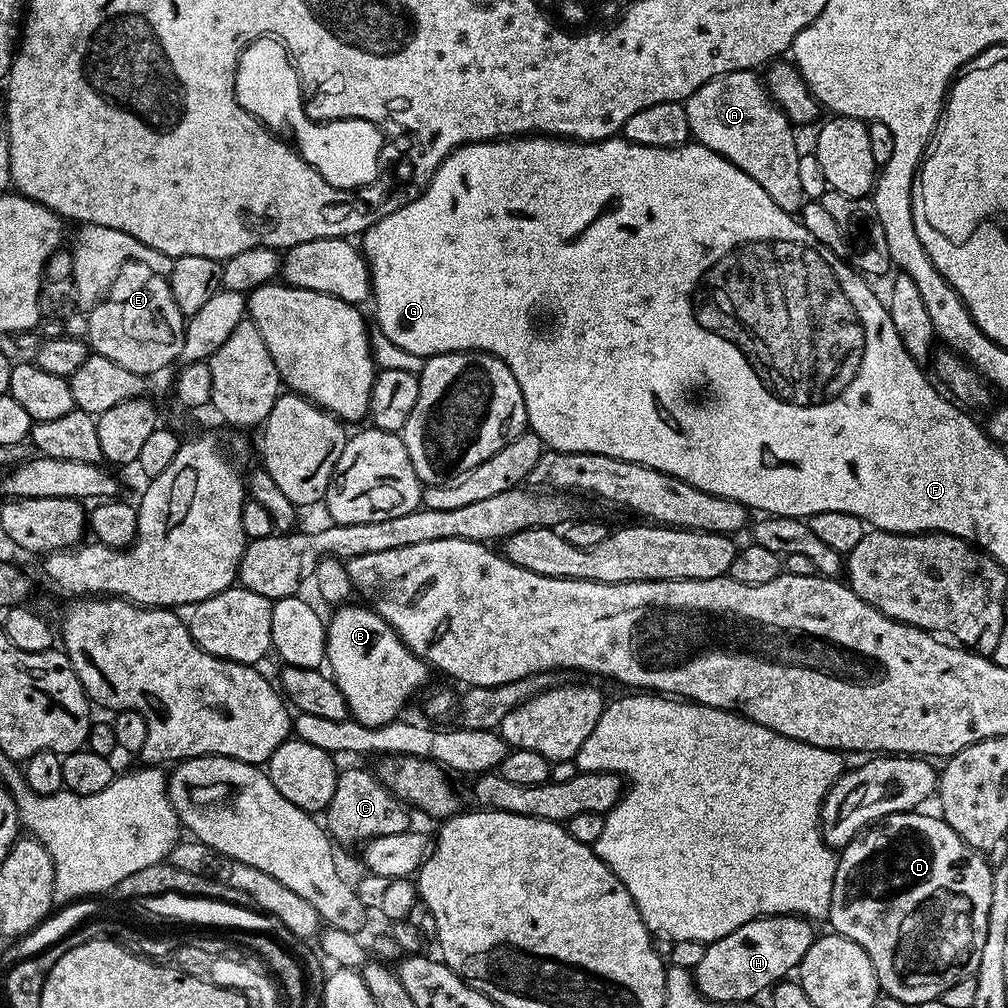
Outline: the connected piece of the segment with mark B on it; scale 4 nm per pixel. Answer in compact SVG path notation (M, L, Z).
M349 602L337 607L332 617L327 617L326 668L338 690L342 690L342 698L346 698L351 719L368 727L382 727L401 715L400 711L407 706L408 699L427 682L430 668L411 652L398 633L378 613L372 611L371 607L363 607L359 608L356 602Z

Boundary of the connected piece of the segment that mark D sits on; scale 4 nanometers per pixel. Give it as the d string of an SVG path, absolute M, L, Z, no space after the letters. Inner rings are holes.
M913 810L910 812L895 812L889 816L885 816L882 820L877 820L875 824L864 829L859 836L852 839L851 842L842 849L836 861L836 873L834 874L834 886L832 887L832 897L830 898L830 906L828 907L827 923L832 923L831 931L838 936L845 936L854 942L858 942L858 946L862 946L862 950L866 950L866 954L870 958L870 962L874 966L874 974L880 983L880 991L883 995L890 998L898 998L898 1002L902 1002L906 1006L919 1006L922 1002L930 1002L931 1000L939 1000L940 996L946 990L950 990L950 986L954 986L954 982L962 982L962 978L970 978L975 976L978 970L978 960L982 958L982 945L986 943L986 918L990 918L990 890L992 889L992 869L991 863L987 864L985 857L977 852L975 848L969 846L966 842L962 842L962 838L958 838L958 834L954 834L954 830L950 830L950 826L939 815L927 816L924 810Z

